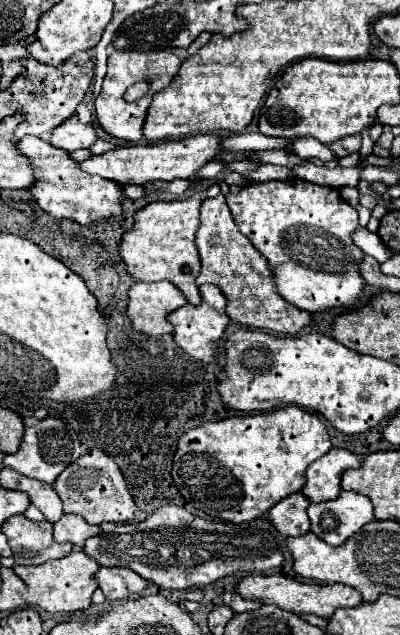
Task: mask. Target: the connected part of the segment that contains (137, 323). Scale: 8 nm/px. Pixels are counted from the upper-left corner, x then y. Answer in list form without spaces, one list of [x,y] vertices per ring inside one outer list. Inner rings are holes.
[[[167,280],[145,284],[135,282],[129,288],[127,316],[133,330],[145,336],[171,334],[173,326],[167,322],[167,316],[179,306],[187,304],[183,294]]]

